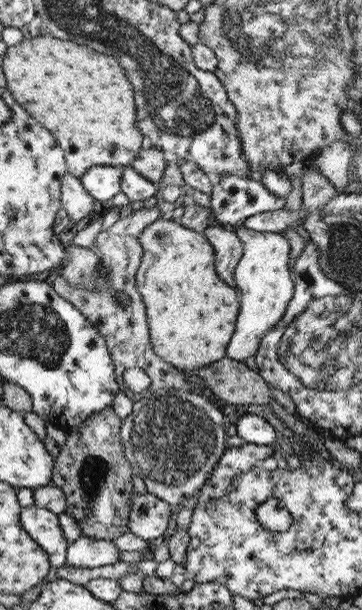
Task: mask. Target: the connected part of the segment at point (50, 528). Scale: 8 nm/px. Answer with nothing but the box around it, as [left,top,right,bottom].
[18,505,68,583]

